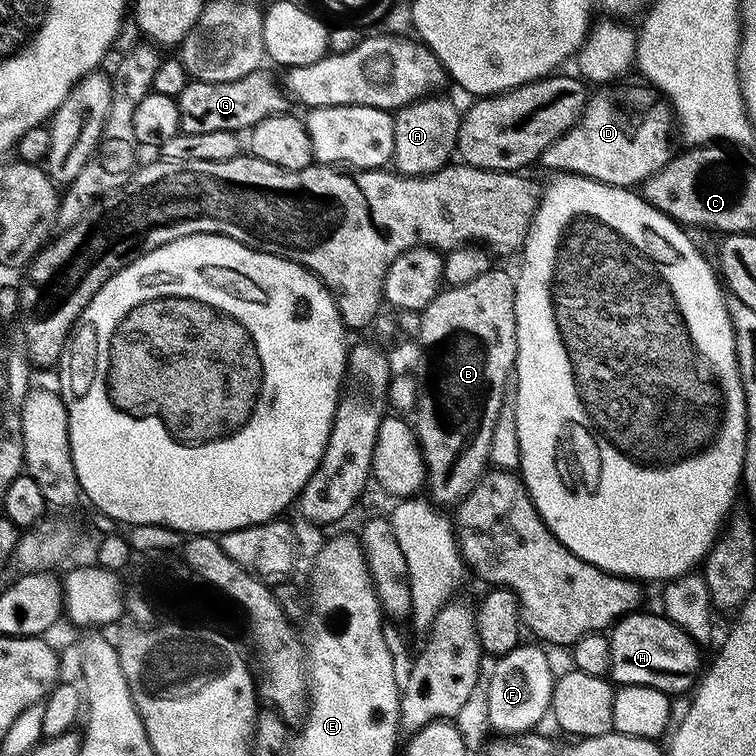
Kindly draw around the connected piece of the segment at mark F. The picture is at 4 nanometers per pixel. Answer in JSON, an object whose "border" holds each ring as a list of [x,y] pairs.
{"border":[[[531,642],[521,643],[506,655],[493,661],[493,668],[488,680],[486,708],[491,726],[497,733],[519,735],[535,729],[544,716],[547,717],[552,704],[554,671],[541,645]]]}

